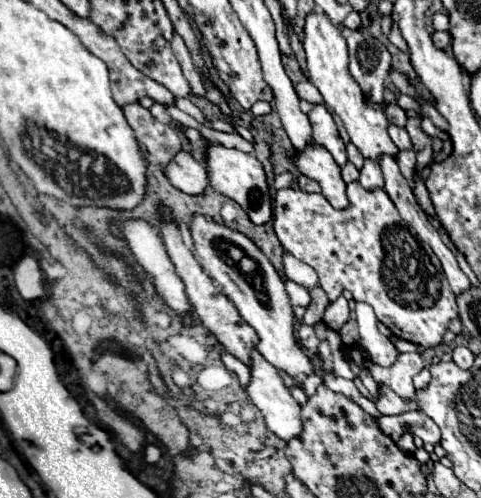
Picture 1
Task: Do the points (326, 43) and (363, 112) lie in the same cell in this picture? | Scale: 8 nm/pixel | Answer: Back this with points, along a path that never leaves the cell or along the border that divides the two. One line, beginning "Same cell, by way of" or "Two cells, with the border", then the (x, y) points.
Same cell, by way of (345, 99)

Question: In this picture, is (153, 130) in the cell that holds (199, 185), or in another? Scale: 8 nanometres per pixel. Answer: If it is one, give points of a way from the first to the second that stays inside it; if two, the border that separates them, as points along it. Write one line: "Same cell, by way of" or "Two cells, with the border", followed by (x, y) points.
Two cells, with the border (163, 170), (164, 168), (166, 168), (167, 163), (169, 163), (169, 161), (182, 148)

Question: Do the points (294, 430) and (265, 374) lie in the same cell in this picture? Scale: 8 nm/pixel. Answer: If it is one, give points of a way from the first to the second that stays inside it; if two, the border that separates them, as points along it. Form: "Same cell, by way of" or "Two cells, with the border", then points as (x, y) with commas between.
Same cell, by way of (276, 404)

